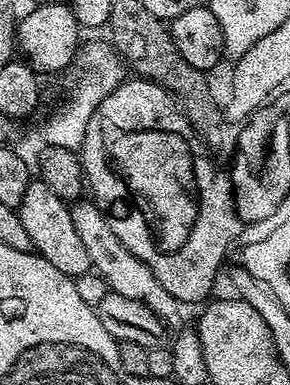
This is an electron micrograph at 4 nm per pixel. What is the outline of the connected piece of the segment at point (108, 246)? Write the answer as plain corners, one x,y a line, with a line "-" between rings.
94,203
81,204
72,204
70,210
73,217
73,228
76,229
81,243
85,246
85,251
91,260
92,270
102,277
110,292
145,303
145,307
152,309
168,326
175,324
178,326
181,303
177,299
173,299
173,295
169,295
169,291
165,291
165,287
161,287
161,283
157,283
157,275
153,275
153,271
149,271
149,267
145,267
145,263
141,263
141,259
137,259
137,255
129,252
125,243
121,243
121,239
117,239
117,235
113,235
113,227
109,227
109,223
98,205

